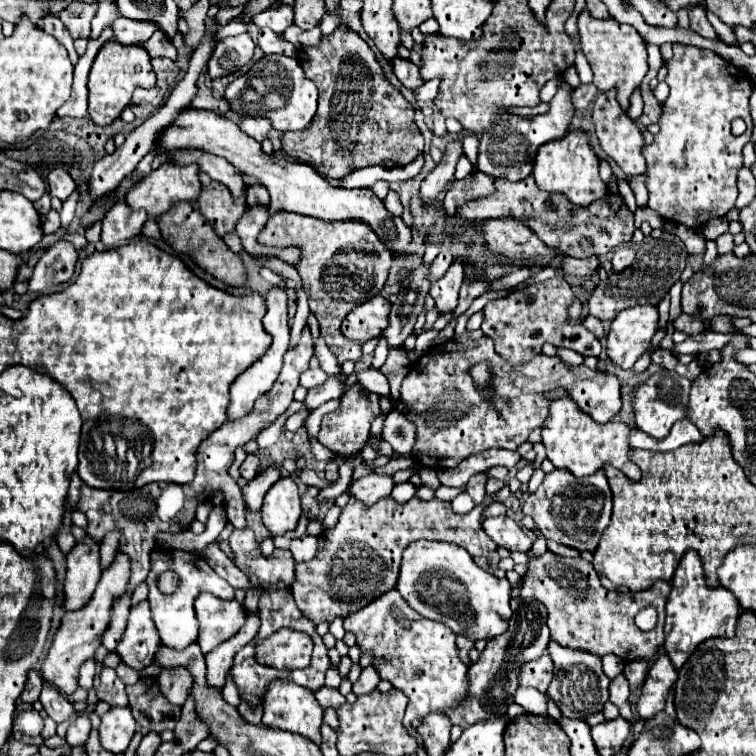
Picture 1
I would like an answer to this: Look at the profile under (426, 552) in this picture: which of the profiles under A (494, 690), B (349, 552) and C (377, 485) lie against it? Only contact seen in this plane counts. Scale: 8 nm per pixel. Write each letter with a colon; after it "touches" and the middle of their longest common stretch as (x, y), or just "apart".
A: touches (508, 623)
B: touches (430, 540)
C: apart

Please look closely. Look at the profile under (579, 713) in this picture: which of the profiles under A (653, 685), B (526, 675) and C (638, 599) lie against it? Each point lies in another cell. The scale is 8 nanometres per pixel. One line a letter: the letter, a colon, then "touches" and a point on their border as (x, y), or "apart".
A: apart
B: touches (553, 669)
C: touches (576, 649)

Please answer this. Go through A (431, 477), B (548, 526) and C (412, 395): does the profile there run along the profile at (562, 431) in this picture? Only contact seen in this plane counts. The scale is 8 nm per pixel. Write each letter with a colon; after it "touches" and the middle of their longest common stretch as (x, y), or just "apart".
A: apart
B: touches (575, 476)
C: touches (586, 413)

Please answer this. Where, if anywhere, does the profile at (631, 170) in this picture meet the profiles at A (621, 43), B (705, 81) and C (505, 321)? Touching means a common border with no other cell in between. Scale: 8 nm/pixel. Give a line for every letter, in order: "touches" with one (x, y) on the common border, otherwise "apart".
A: touches (616, 98)
B: touches (643, 157)
C: apart

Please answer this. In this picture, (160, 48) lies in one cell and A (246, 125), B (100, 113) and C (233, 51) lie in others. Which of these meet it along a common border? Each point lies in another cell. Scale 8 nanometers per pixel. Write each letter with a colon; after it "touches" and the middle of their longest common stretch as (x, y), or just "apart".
A: apart
B: touches (146, 51)
C: apart

